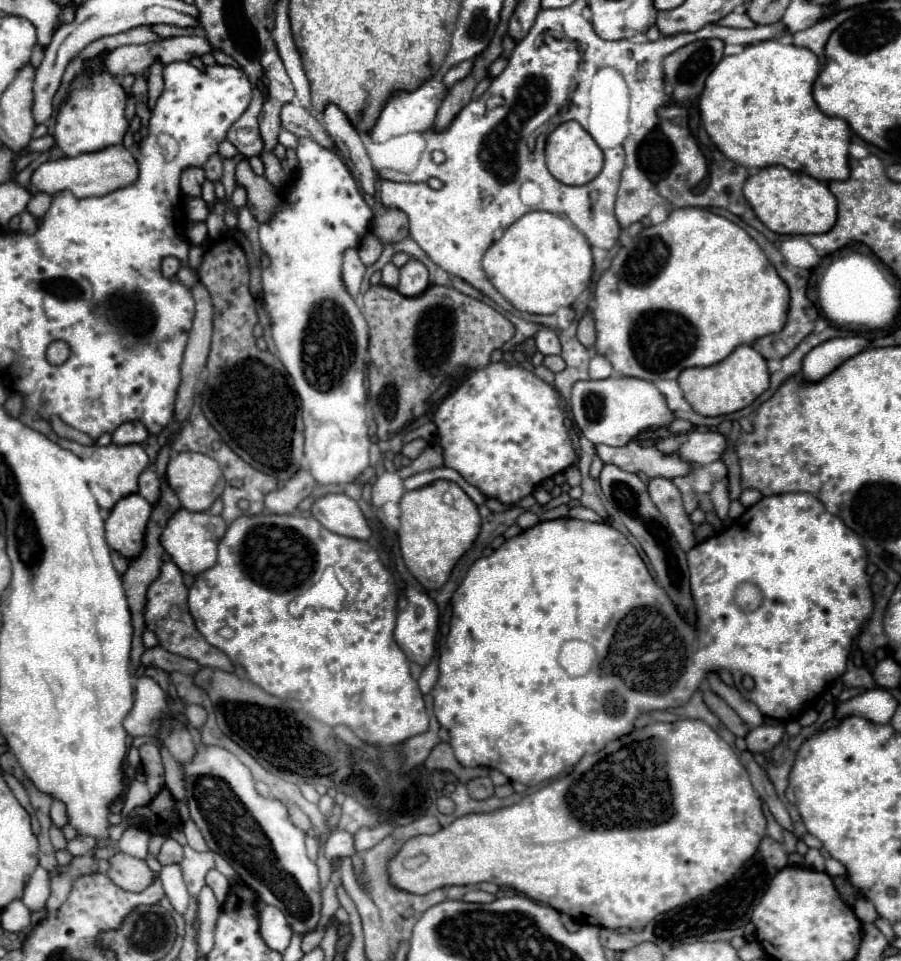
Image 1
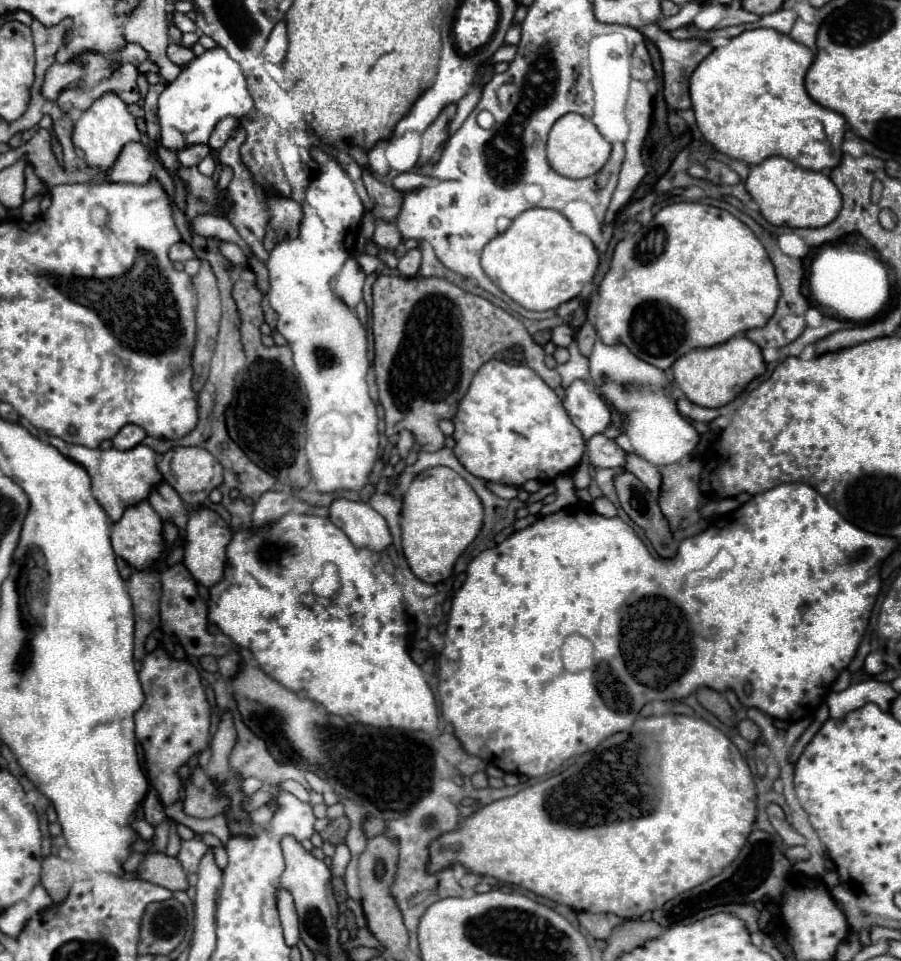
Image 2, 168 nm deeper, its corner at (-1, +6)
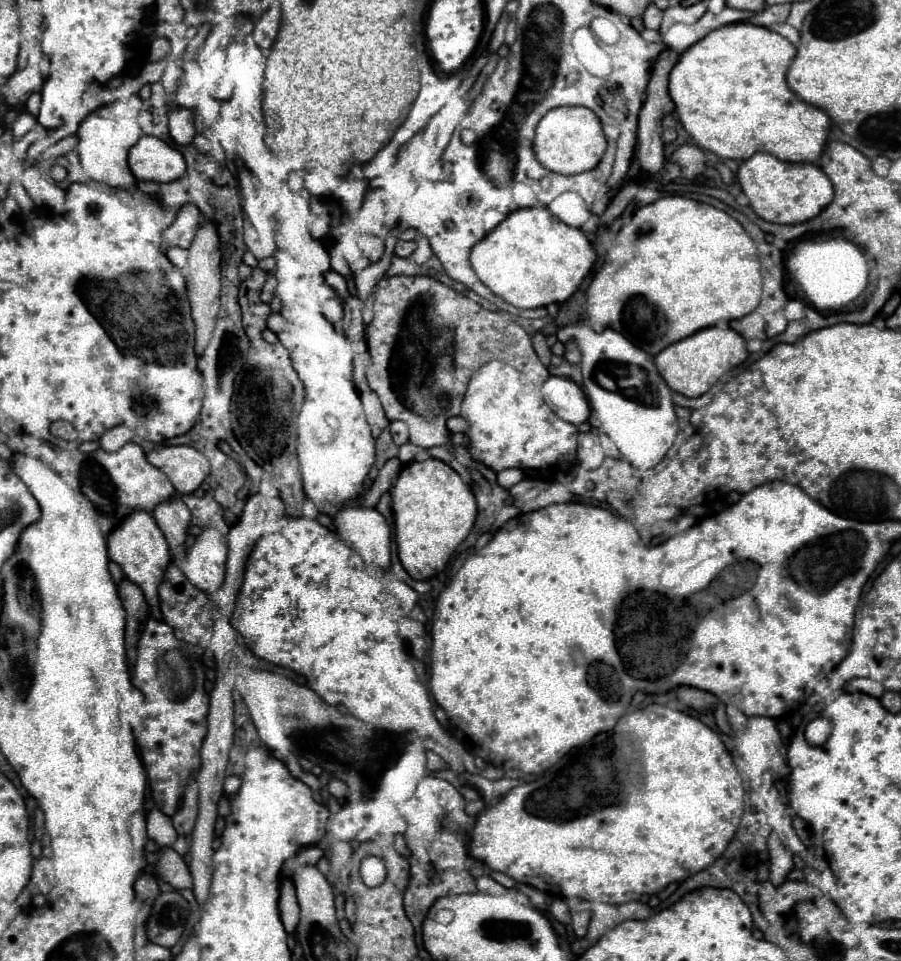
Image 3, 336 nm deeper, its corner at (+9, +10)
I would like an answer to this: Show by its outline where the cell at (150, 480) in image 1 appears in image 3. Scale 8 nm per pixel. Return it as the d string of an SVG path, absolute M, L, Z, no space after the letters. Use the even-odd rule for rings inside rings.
M170 496L168 500L162 500L160 504L154 506L152 516L154 516L156 524L160 526L160 530L164 532L166 540L170 542L172 550L180 552L184 536L186 536L188 522L190 522L190 510L182 502L182 498Z

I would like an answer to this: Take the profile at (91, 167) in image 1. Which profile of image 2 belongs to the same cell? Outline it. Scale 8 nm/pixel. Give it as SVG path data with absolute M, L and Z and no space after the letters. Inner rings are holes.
M142 142L126 144L120 152L116 164L106 174L110 182L130 182L130 184L146 184L154 178L158 168L158 158L152 150Z

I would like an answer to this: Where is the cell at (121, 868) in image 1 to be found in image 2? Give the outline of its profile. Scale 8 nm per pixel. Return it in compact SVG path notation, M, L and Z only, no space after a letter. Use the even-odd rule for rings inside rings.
M162 852L148 854L146 860L138 868L138 876L152 884L164 886L172 892L188 888L188 878L186 878L186 872L184 872L180 860L172 858L168 854L162 854Z

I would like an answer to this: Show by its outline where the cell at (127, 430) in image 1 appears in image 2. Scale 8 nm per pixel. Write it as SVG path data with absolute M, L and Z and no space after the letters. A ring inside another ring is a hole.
M126 424L114 438L112 444L116 450L130 450L132 446L138 446L146 438L146 432L136 424Z

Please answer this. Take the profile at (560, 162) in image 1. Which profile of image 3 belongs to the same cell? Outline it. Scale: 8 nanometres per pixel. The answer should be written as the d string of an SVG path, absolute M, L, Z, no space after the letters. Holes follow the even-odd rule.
M560 106L550 110L536 126L534 152L536 158L552 172L578 174L594 168L606 150L606 138L600 120L582 106Z

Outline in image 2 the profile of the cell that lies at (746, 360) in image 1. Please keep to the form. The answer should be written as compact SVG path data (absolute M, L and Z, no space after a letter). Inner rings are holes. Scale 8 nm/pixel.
M734 336L720 346L710 346L708 350L692 350L672 364L674 382L686 394L686 398L706 408L718 408L732 402L742 394L746 384L752 378L764 374L764 370L766 366L760 348L746 336Z

